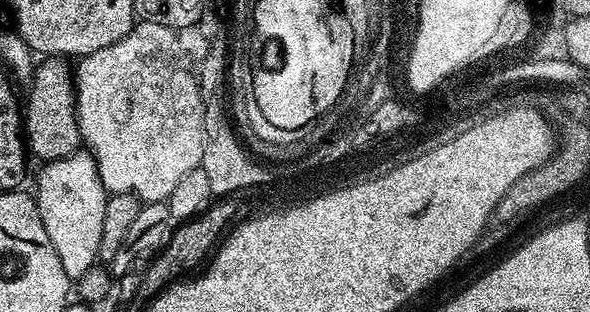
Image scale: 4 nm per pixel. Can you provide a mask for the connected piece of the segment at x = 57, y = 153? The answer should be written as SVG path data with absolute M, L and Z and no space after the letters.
M46 56L35 65L34 74L28 83L30 92L24 100L24 137L29 153L39 158L39 163L55 162L79 153L83 145L78 127L78 100L76 97L76 74L71 63L62 56Z

